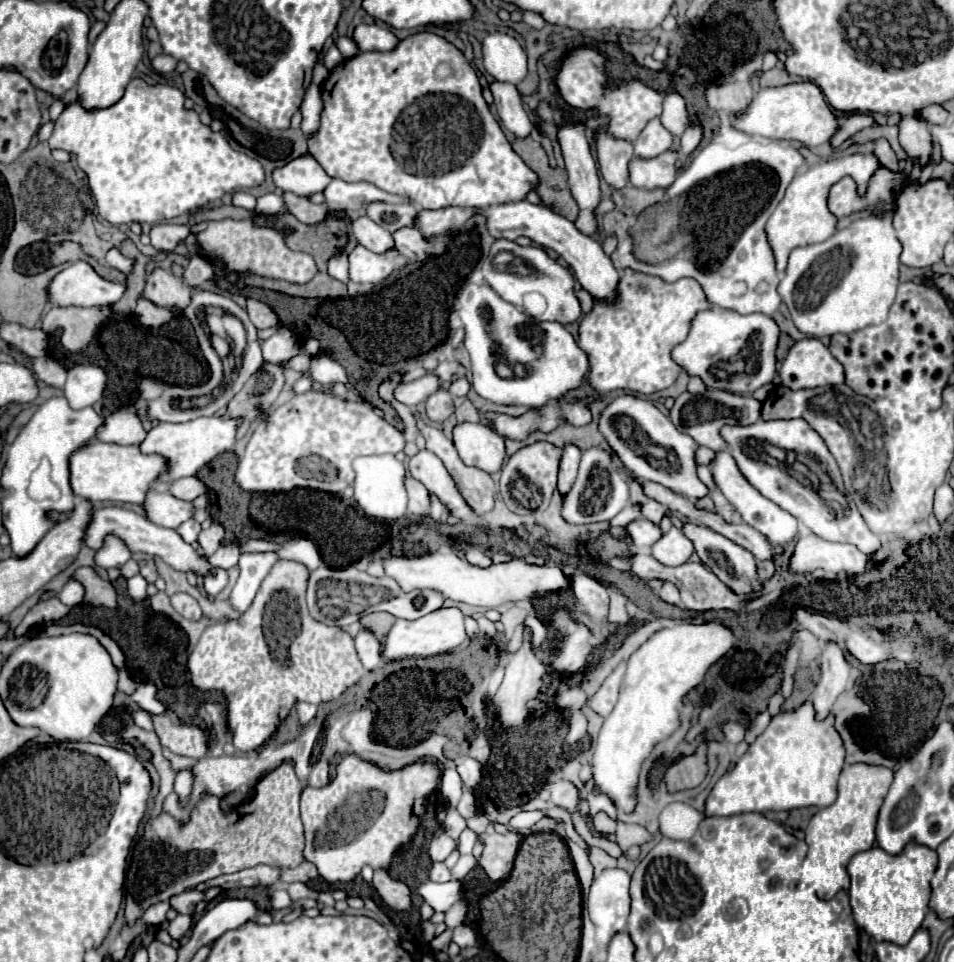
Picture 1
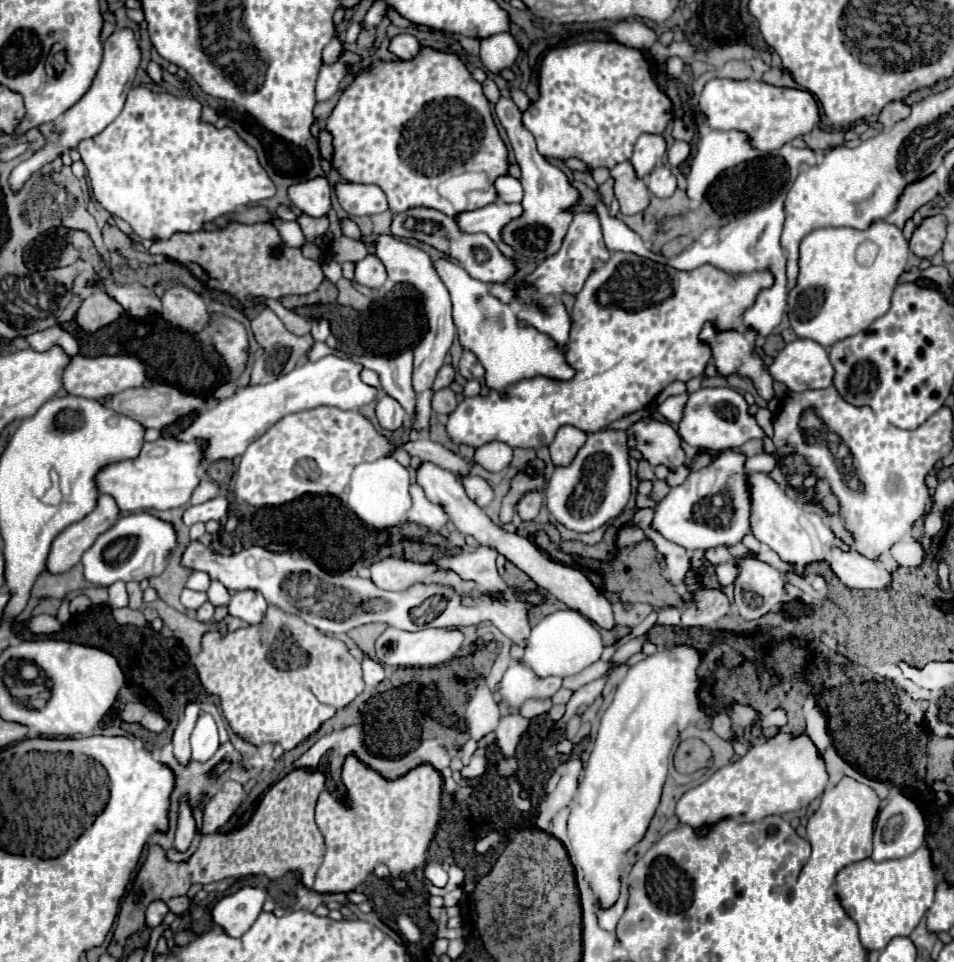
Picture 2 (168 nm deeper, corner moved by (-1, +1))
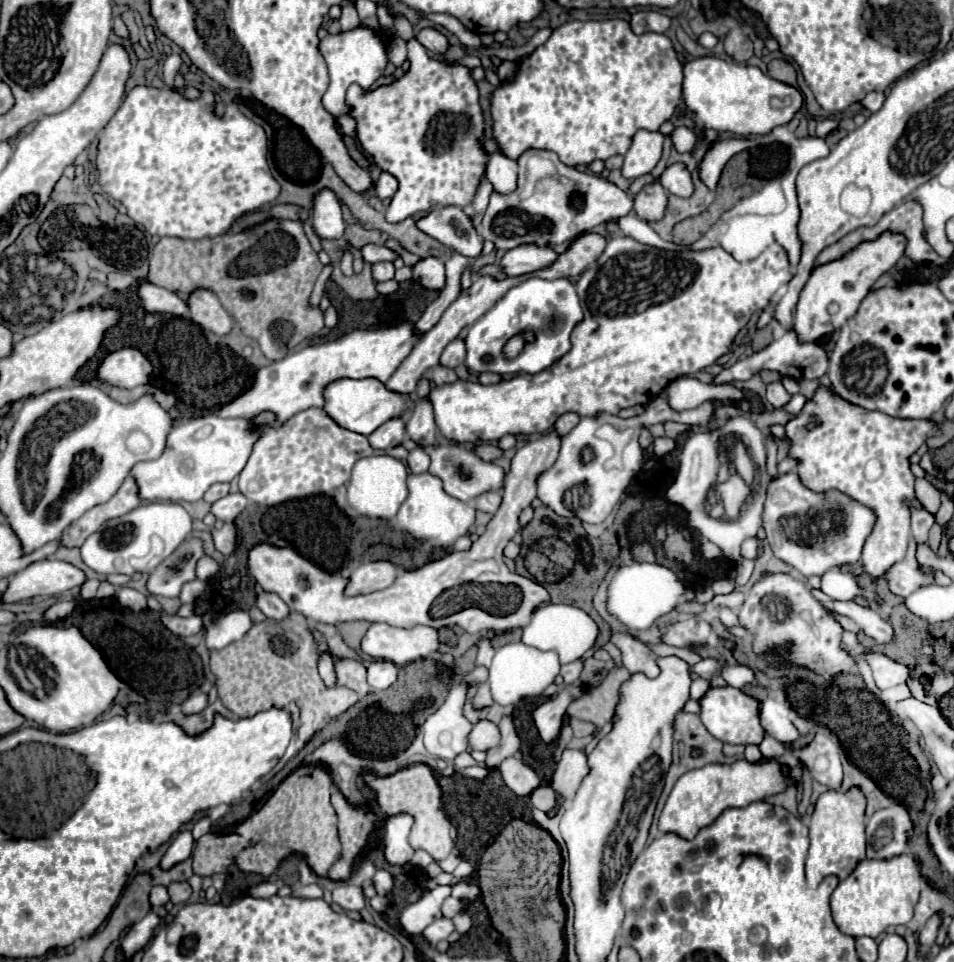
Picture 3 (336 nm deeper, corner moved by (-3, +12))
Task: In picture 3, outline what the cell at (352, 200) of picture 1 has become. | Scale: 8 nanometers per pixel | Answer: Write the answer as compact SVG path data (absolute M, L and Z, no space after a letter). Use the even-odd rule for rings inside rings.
M382 172L378 182L374 182L374 194L380 198L380 200L386 200L386 198L392 198L394 192L398 190L398 182L392 174L388 172Z

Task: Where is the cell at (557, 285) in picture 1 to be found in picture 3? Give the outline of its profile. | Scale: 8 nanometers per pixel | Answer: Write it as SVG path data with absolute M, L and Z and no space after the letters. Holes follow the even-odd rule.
M458 206L430 210L426 216L416 220L416 228L436 238L450 250L464 252L464 256L468 258L478 258L482 254L484 240L480 240L476 226Z

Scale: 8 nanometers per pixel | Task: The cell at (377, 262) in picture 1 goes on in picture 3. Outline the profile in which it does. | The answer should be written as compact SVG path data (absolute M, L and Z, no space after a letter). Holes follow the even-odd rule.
M376 262L372 264L372 276L376 282L390 280L394 276L394 264L392 262Z

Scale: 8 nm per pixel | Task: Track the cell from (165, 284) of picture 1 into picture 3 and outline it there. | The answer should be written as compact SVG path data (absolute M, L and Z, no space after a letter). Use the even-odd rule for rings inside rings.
M204 288L194 290L186 304L190 310L190 318L202 328L212 330L214 334L226 334L234 324L230 314L220 304L218 296L210 290L204 290Z

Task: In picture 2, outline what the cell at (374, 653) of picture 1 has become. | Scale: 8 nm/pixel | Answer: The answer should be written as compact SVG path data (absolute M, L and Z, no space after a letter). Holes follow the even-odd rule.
M364 657L362 669L364 669L364 681L366 681L368 687L376 687L376 685L380 685L386 679L386 669L374 659Z

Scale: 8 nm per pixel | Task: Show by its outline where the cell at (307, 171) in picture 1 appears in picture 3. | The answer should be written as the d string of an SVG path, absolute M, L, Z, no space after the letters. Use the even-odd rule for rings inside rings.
M324 188L324 192L316 194L314 200L314 208L312 208L312 224L314 230L320 238L340 238L344 234L344 220L342 220L342 208L340 208L340 200L336 198L336 194L330 188Z

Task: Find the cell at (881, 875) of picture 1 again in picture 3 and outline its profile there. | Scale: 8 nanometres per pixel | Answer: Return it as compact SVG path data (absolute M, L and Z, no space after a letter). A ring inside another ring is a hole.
M906 852L892 860L868 860L864 858L856 870L844 878L832 892L830 906L836 926L848 936L878 938L884 930L908 924L920 900L922 874L916 858Z

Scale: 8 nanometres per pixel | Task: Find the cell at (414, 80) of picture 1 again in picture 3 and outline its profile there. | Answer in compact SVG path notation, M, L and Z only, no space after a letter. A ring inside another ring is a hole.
M408 40L408 60L408 72L396 78L392 84L384 84L368 92L364 92L364 88L360 88L358 84L352 84L346 92L346 104L348 108L352 108L348 116L356 120L354 140L358 142L362 152L372 158L372 164L376 168L396 176L398 180L398 190L386 210L388 222L400 222L418 212L434 210L448 204L466 208L468 204L472 204L472 196L476 196L476 188L480 188L480 180L484 180L486 164L490 160L488 152L482 146L486 122L472 70L462 64L430 58L426 54L426 48L420 46L416 40Z

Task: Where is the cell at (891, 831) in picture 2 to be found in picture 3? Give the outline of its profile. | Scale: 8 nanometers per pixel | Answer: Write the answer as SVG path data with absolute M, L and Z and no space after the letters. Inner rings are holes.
M892 804L874 812L866 824L868 858L892 858L906 852L914 834L910 812L902 804Z

